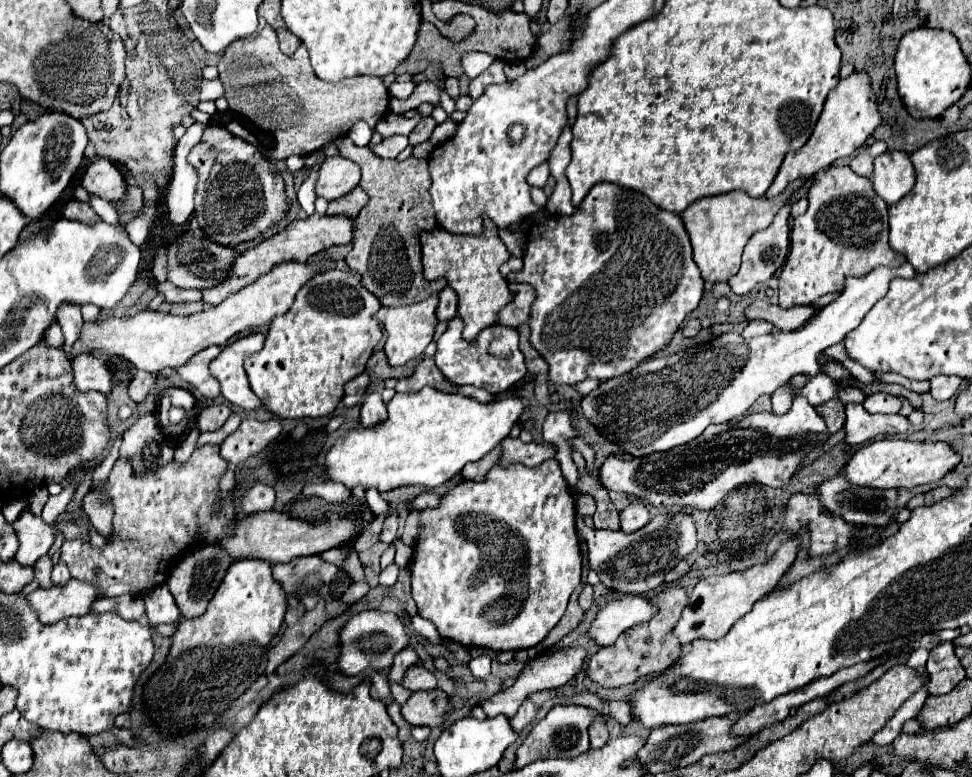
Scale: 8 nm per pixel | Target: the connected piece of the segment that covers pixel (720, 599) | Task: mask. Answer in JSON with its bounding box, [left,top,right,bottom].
[675,536,801,648]

